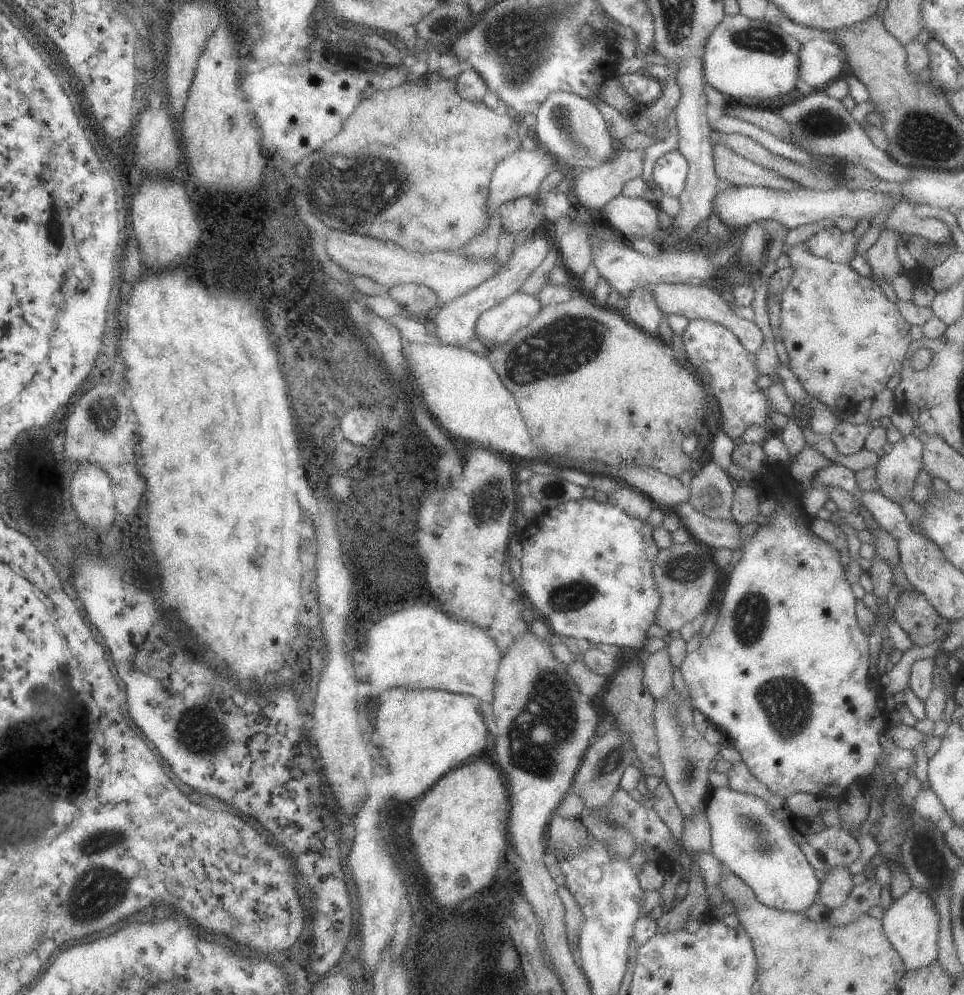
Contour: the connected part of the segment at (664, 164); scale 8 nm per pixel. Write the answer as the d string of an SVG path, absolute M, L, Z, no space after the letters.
M678 149L664 153L653 165L652 184L661 188L664 195L679 198L687 169L687 160Z

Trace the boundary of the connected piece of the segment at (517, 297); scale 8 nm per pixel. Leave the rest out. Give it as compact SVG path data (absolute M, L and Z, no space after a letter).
M515 292L508 299L498 303L496 306L485 310L475 324L475 336L481 343L491 343L486 348L491 349L494 346L505 343L516 331L524 328L540 312L541 304L535 296L527 295L523 292Z

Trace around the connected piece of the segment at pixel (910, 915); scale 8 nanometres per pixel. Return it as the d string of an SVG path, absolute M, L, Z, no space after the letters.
M913 886L883 912L881 921L884 936L901 956L906 970L913 971L937 960L941 918L933 898L926 891Z

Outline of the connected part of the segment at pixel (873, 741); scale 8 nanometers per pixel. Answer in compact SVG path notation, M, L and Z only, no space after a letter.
M771 494L775 500L775 511L766 524L759 525L758 530L746 540L742 546L742 557L732 567L728 576L722 604L716 624L712 632L701 640L696 651L687 653L682 665L679 666L694 710L699 710L707 720L712 720L716 728L728 738L734 748L740 752L742 761L759 783L778 796L788 799L797 793L808 793L814 796L824 794L832 782L840 782L842 788L862 782L862 776L874 770L876 761L882 750L879 736L884 729L890 727L886 712L880 701L880 690L868 683L869 644L866 634L862 632L856 617L856 598L852 586L846 579L840 553L832 543L817 537L806 528L795 514L791 514L783 505L783 494Z

